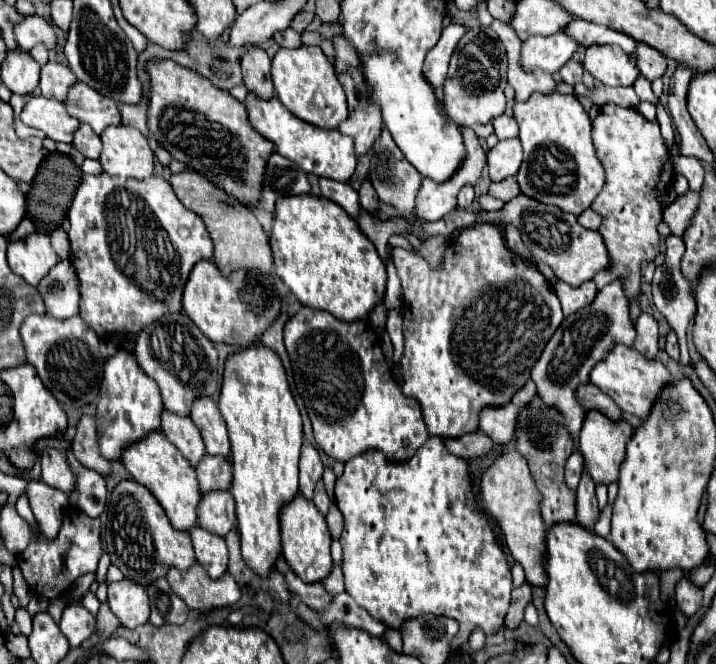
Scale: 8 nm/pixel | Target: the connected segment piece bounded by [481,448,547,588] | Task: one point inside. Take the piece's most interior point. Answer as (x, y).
(507, 491)

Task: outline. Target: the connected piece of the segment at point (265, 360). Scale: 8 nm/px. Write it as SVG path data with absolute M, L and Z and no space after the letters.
M249 346L231 354L225 362L219 410L227 422L231 440L231 494L237 506L241 556L259 576L269 576L283 552L279 512L299 494L297 460L303 444L299 408L279 356L265 346Z

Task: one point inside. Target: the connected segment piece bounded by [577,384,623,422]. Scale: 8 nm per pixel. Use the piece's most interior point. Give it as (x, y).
(591, 398)

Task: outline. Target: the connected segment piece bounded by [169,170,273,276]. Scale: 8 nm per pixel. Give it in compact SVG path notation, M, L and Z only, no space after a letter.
M193 170L171 174L169 184L177 194L177 198L181 200L181 204L187 210L195 212L197 216L201 216L201 220L205 222L205 228L209 230L209 236L215 244L213 262L225 276L229 276L237 268L257 268L265 272L271 270L273 258L271 258L269 238L265 236L259 220L249 208L241 206L233 196L227 196L223 190L215 188L215 184L211 184L205 176Z

